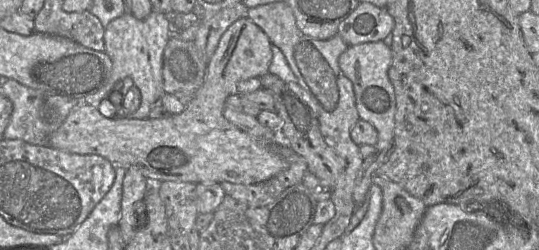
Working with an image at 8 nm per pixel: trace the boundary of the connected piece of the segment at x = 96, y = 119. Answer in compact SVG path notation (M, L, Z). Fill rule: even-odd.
M240 18L235 21L221 36L219 44L213 56L210 58L207 66L207 71L205 75L205 81L201 88L197 91L194 97L186 104L185 110L179 114L173 114L166 118L146 118L146 119L133 119L133 118L109 118L104 116L97 108L85 104L81 105L79 108L74 109L62 123L62 125L51 135L48 146L63 150L73 154L80 155L100 155L112 164L128 168L132 165L139 166L143 169L144 175L152 181L152 183L164 182L164 181L175 181L175 182L192 182L195 184L212 184L212 183L222 183L231 182L235 184L251 185L259 182L266 181L274 176L276 176L281 171L289 167L289 163L276 154L274 151L270 150L270 142L275 140L261 140L250 135L246 130L238 127L236 124L227 120L223 115L223 110L225 108L226 99L232 93L236 92L236 86L240 81L247 80L249 78L258 77L269 73L269 66L272 60L272 43L268 36L250 19Z

